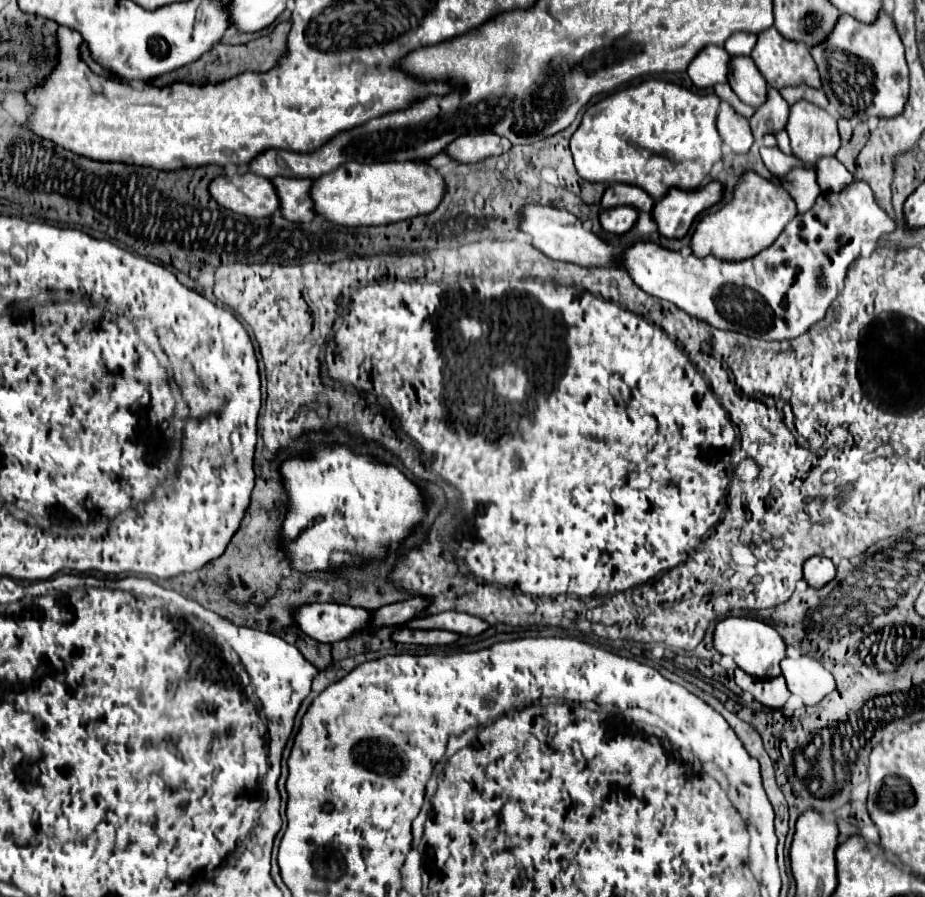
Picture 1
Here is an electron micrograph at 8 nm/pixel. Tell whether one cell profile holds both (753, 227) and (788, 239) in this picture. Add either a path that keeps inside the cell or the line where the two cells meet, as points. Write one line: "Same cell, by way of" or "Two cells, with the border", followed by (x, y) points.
Two cells, with the border (734, 262), (751, 259), (758, 255), (760, 251), (770, 247), (778, 238), (778, 235), (782, 233), (784, 227), (797, 214)

